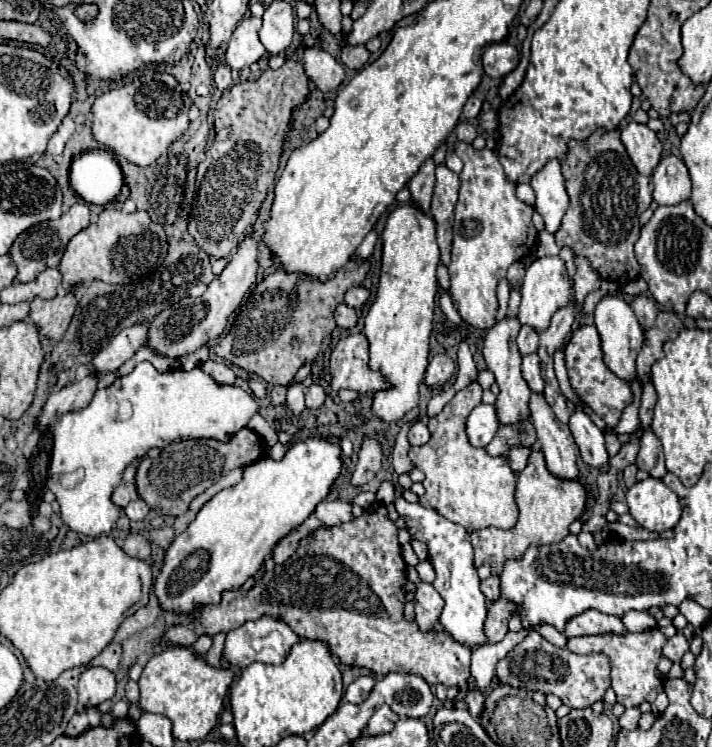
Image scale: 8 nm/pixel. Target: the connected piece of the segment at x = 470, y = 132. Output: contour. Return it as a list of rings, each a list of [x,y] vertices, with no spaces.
[[[462,121],[456,125],[456,137],[464,143],[472,143],[476,139],[476,127],[468,121]]]

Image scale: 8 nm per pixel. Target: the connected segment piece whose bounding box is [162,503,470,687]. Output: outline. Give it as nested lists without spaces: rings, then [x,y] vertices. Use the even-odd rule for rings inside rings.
[[[370,505],[362,517],[354,517],[348,523],[336,525],[332,529],[318,529],[310,537],[300,541],[296,553],[286,559],[282,565],[276,565],[272,571],[264,573],[250,591],[224,591],[218,605],[202,605],[190,623],[176,623],[164,635],[162,641],[180,647],[192,647],[200,635],[214,637],[216,633],[240,627],[250,619],[260,619],[264,615],[278,617],[290,625],[298,637],[320,639],[328,643],[330,651],[338,655],[342,665],[348,667],[366,667],[376,677],[384,677],[392,671],[410,673],[422,677],[428,685],[444,683],[446,687],[462,687],[470,671],[470,649],[454,641],[448,633],[442,631],[420,631],[416,621],[404,617],[404,585],[406,583],[406,563],[400,555],[398,529],[388,521],[386,505]]]

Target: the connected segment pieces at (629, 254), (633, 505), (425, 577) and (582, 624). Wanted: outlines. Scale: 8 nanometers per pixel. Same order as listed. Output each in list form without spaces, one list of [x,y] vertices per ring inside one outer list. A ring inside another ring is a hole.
[[[598,129],[586,141],[568,141],[562,175],[570,195],[570,207],[560,231],[554,235],[558,247],[568,245],[574,253],[584,255],[602,279],[616,281],[618,285],[634,281],[640,273],[634,257],[634,243],[640,235],[638,217],[652,203],[652,179],[640,175],[630,163],[620,141],[620,131]]]
[[[654,477],[632,485],[626,491],[626,503],[630,507],[630,515],[646,531],[662,533],[666,529],[672,529],[682,515],[678,495]]]
[[[420,561],[416,565],[416,571],[424,583],[434,583],[434,567],[428,561]]]
[[[588,609],[586,613],[572,617],[564,629],[566,637],[600,635],[600,633],[626,633],[626,629],[620,617],[610,617],[606,613],[598,613],[596,609]]]

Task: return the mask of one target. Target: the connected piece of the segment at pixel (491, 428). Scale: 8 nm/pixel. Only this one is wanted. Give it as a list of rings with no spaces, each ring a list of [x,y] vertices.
[[[484,403],[478,405],[466,421],[466,433],[474,447],[486,447],[496,435],[498,427],[500,427],[500,421],[494,405],[484,405]]]

